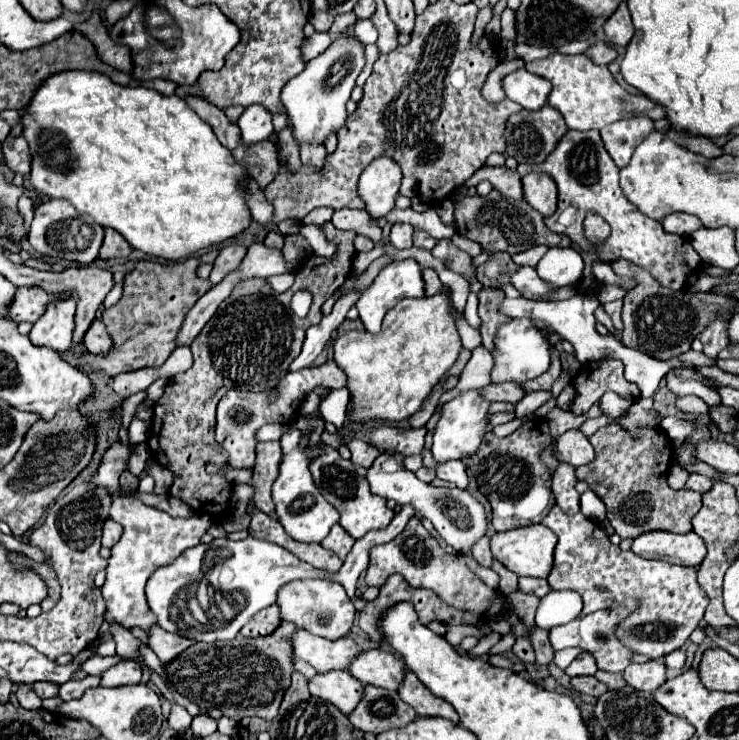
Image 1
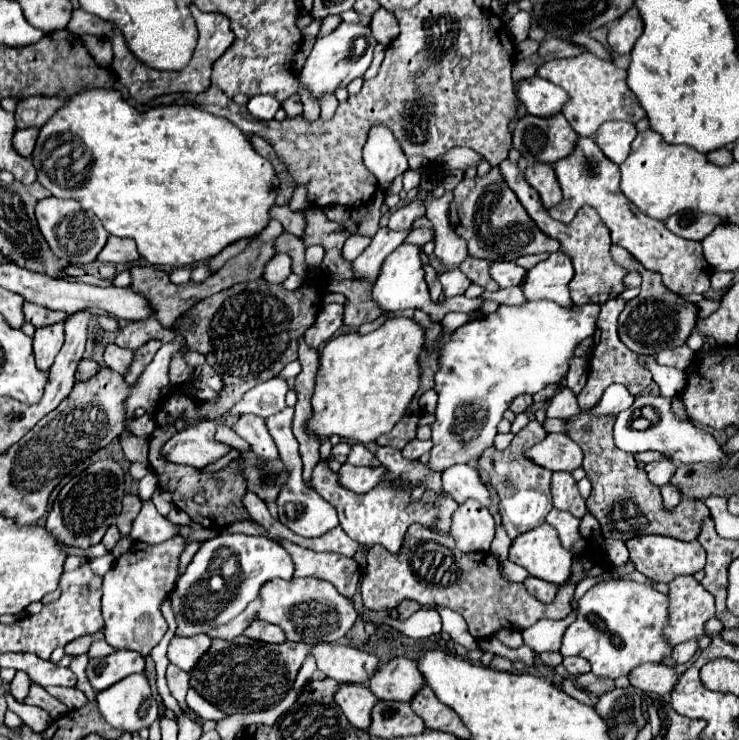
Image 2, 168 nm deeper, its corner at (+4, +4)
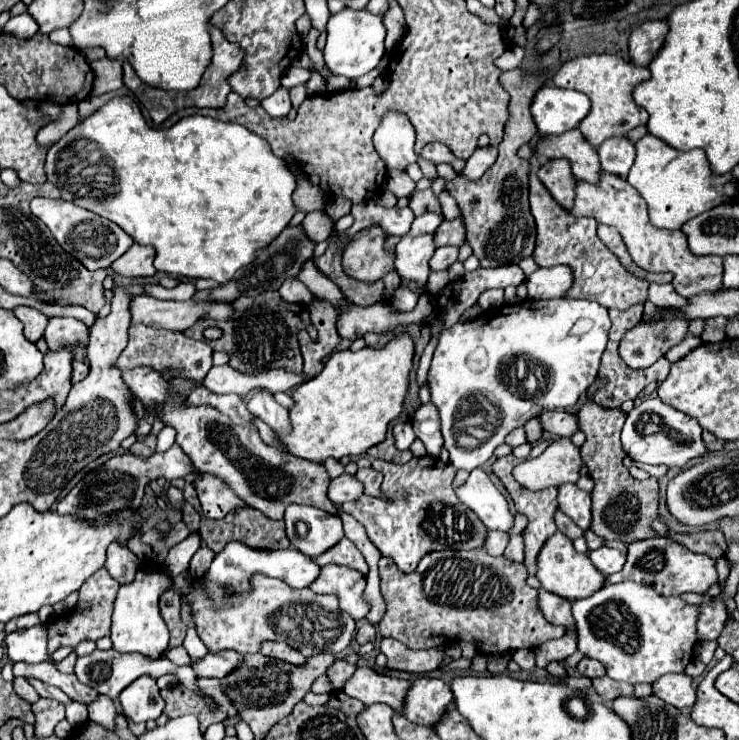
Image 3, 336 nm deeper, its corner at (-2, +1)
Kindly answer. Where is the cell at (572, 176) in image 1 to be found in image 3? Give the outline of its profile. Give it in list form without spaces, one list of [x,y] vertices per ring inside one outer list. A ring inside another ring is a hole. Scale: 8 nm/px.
[[[599,171],[599,183],[577,181],[575,205],[569,213],[573,217],[595,217],[599,223],[615,227],[621,233],[633,261],[641,269],[653,273],[665,273],[665,271],[673,273],[675,291],[685,299],[691,299],[691,295],[699,295],[703,291],[717,291],[723,287],[723,259],[715,255],[711,257],[711,255],[691,253],[683,231],[667,231],[653,227],[647,219],[647,205],[643,197],[627,183],[625,177]]]

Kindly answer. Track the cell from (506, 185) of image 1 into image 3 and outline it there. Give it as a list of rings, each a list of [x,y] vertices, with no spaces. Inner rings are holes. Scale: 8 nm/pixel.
[[[535,173],[529,175],[529,203],[531,213],[537,223],[537,247],[533,259],[541,267],[549,265],[569,265],[573,269],[573,287],[567,291],[571,299],[591,299],[605,309],[629,309],[635,303],[647,301],[647,281],[635,277],[627,271],[619,259],[607,249],[607,245],[597,237],[597,219],[573,217],[565,211],[537,179]]]

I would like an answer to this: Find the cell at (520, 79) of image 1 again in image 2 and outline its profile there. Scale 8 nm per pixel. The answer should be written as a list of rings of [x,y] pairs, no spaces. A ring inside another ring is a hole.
[[[535,76],[533,80],[523,80],[517,86],[517,96],[521,98],[529,114],[545,118],[559,114],[569,102],[569,94],[563,88],[539,76]]]

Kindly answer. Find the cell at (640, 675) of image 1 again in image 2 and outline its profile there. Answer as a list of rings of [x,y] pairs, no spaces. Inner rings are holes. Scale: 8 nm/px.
[[[643,664],[629,674],[629,680],[635,688],[655,694],[671,694],[677,684],[677,672],[665,664]]]

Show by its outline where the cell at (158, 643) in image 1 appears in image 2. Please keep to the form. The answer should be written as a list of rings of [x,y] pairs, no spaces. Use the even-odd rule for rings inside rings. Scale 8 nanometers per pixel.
[[[197,634],[191,638],[175,636],[169,644],[167,656],[169,656],[171,664],[179,666],[185,672],[191,672],[209,648],[211,648],[211,638],[207,634]]]

